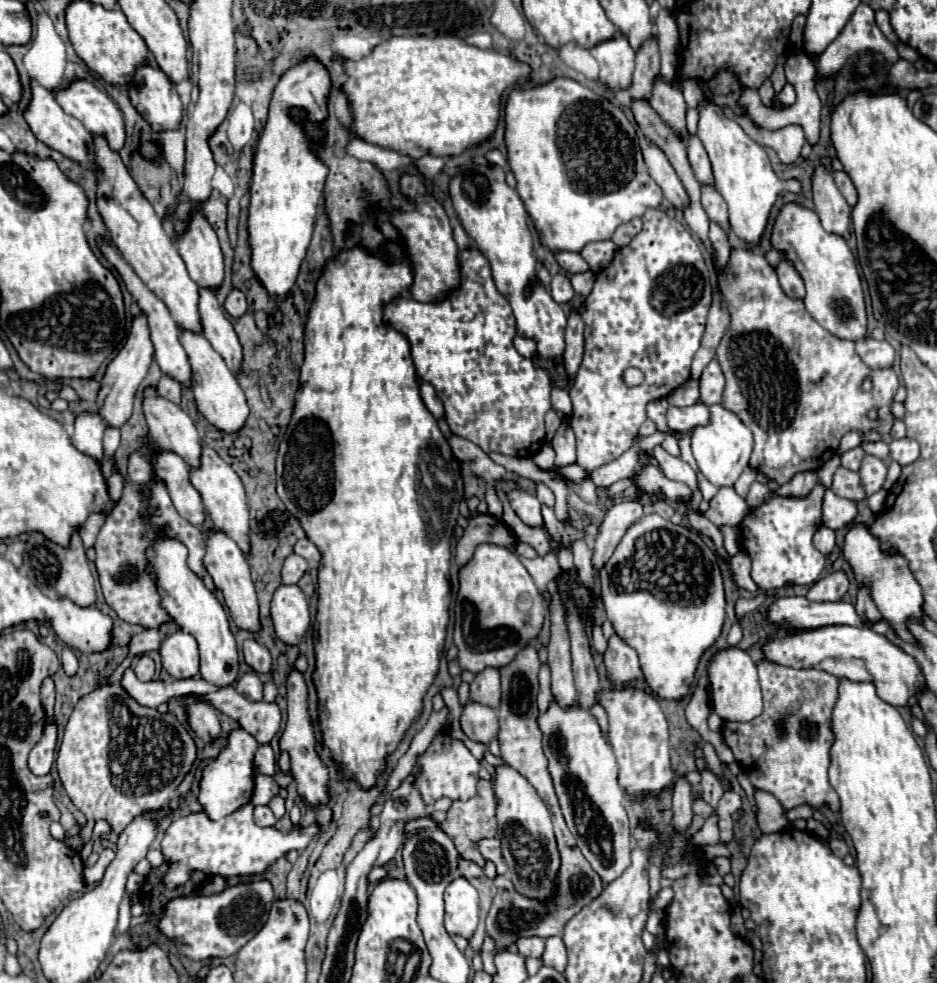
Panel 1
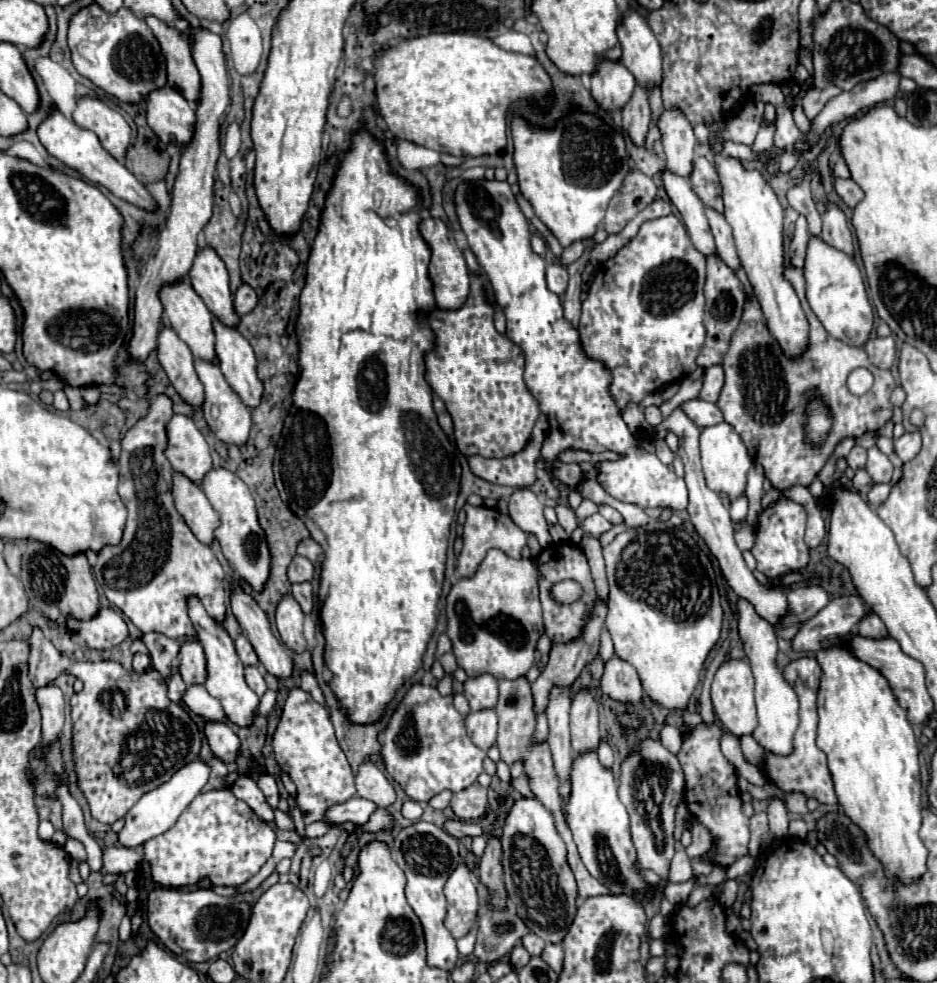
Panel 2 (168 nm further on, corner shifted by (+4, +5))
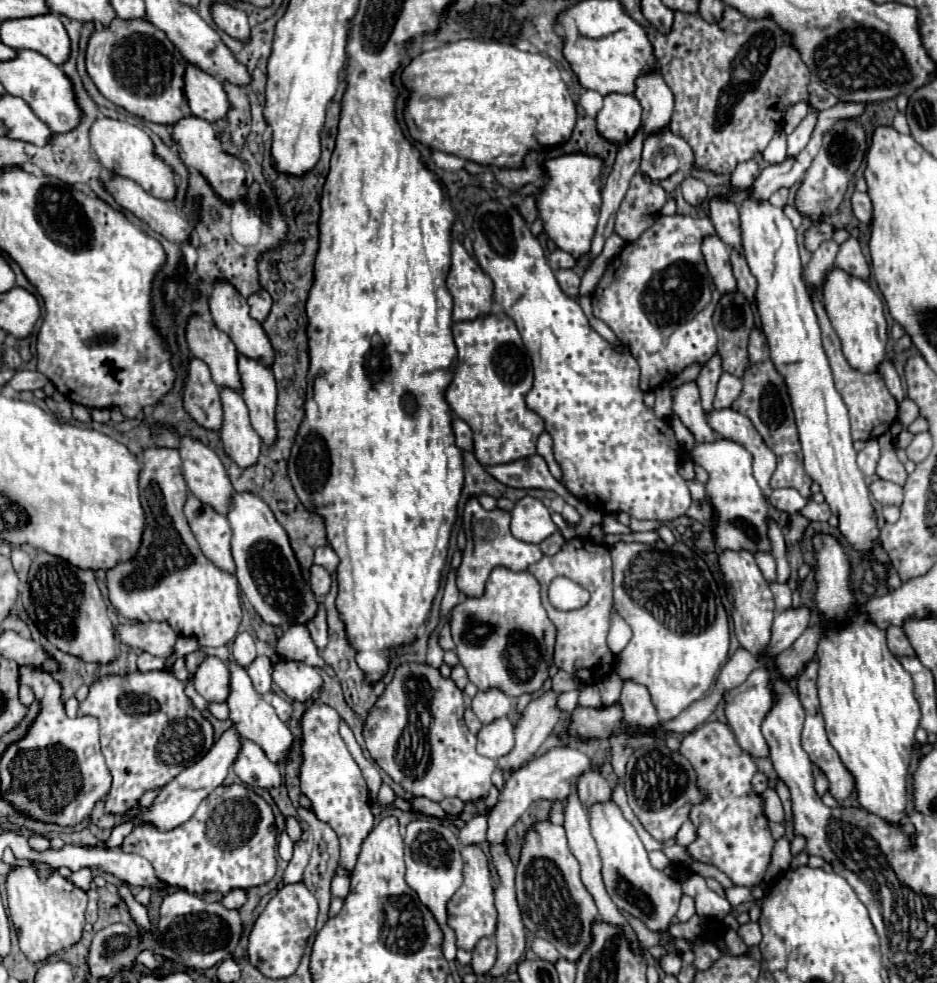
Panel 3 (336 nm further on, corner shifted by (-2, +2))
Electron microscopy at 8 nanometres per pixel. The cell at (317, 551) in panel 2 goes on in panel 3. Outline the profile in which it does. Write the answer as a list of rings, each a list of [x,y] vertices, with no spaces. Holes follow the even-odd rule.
[[[319,546],[319,548],[315,550],[315,560],[313,560],[313,562],[319,564],[319,566],[323,566],[325,570],[333,572],[333,570],[337,568],[337,564],[339,564],[339,558],[337,558],[337,554],[333,552],[331,546]]]

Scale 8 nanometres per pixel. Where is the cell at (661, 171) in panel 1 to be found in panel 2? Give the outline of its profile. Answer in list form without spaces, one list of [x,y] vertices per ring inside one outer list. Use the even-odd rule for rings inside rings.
[[[663,171],[663,183],[665,191],[671,199],[671,203],[679,209],[683,223],[691,235],[691,243],[697,251],[701,251],[705,257],[717,255],[715,241],[709,229],[709,221],[705,217],[705,207],[701,199],[695,195],[695,191],[689,187],[689,181],[683,177],[673,175],[671,171]]]

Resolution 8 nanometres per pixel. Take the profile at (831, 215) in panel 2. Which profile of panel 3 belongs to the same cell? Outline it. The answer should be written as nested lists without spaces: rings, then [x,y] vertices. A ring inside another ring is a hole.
[[[849,238],[839,246],[835,264],[839,268],[843,268],[845,272],[849,272],[851,276],[857,276],[863,280],[869,278],[869,264],[867,264],[865,256],[861,254],[861,246],[859,246],[857,238]]]

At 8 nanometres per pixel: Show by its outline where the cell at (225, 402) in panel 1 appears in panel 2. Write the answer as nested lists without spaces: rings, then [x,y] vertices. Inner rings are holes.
[[[195,361],[195,369],[199,375],[199,381],[205,387],[205,403],[203,403],[203,413],[205,421],[215,433],[219,441],[225,445],[245,445],[249,439],[251,431],[251,411],[241,403],[241,399],[235,395],[235,391],[225,383],[225,377],[221,375],[221,369],[217,363],[207,363],[207,361]]]

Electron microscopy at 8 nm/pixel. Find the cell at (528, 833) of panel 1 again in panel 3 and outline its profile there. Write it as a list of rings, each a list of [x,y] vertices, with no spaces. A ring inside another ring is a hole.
[[[537,820],[529,826],[517,864],[517,902],[529,932],[549,940],[563,958],[575,962],[591,942],[591,922],[599,920],[597,906],[581,882],[579,862],[567,848],[563,826]]]

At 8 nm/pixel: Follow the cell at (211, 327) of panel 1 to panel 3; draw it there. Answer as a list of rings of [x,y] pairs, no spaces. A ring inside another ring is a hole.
[[[239,354],[239,376],[241,396],[249,408],[251,424],[265,444],[275,442],[275,404],[277,388],[273,372],[267,364]]]

